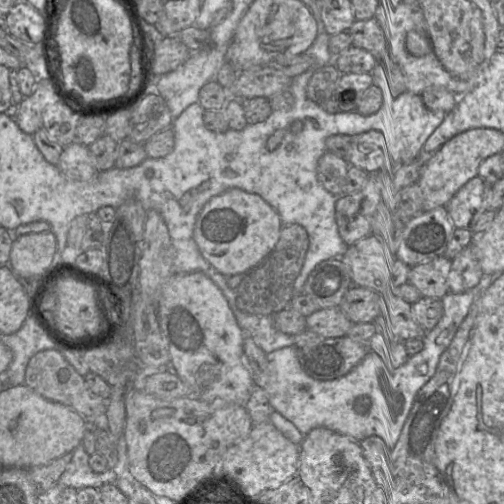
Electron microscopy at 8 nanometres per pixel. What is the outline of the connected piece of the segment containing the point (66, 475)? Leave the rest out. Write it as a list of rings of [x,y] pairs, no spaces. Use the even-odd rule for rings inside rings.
[[[78,446],[72,452],[72,459],[61,475],[58,484],[62,487],[81,489],[86,487],[100,488],[109,483],[115,483],[117,474],[114,470],[97,473],[89,465],[89,457],[83,446]]]

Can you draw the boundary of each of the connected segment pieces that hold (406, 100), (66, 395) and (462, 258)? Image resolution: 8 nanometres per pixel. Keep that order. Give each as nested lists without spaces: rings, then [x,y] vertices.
[[[380,64],[372,71],[373,85],[382,90],[383,104],[379,111],[383,114],[383,133],[388,155],[392,162],[413,162],[420,157],[423,145],[433,132],[440,126],[445,117],[445,112],[431,110],[425,106],[420,95],[411,92],[403,92],[399,96],[393,96],[389,92],[387,74]]]
[[[56,350],[40,351],[31,357],[26,367],[23,385],[51,402],[72,408],[87,422],[93,422],[107,410],[107,399],[102,399],[92,393],[84,377]]]
[[[470,244],[451,259],[448,288],[451,293],[463,293],[475,289],[484,276],[476,247]]]

